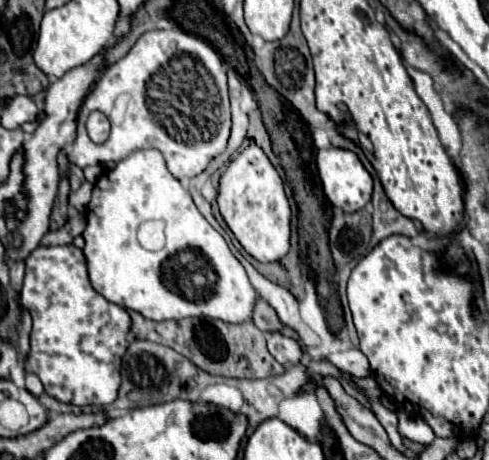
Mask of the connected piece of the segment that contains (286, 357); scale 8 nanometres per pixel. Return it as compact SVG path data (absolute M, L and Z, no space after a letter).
M266 333L266 341L268 341L268 351L278 363L288 365L288 363L298 363L302 359L300 345L294 339L282 333Z

